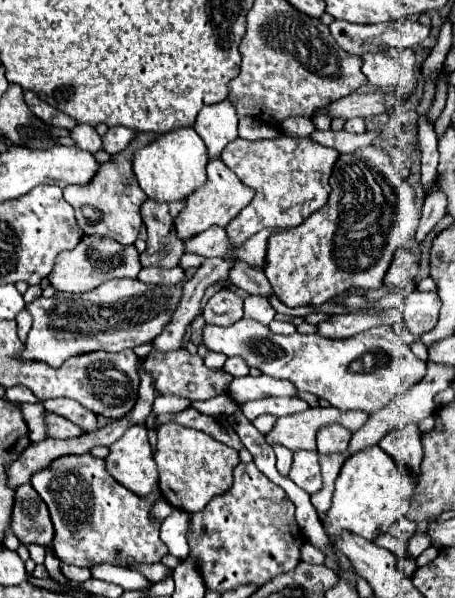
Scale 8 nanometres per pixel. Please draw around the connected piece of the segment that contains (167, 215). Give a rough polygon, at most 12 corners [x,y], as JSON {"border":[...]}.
{"border":[[184,201],[142,203],[142,267],[176,267],[184,245],[174,217]]}

